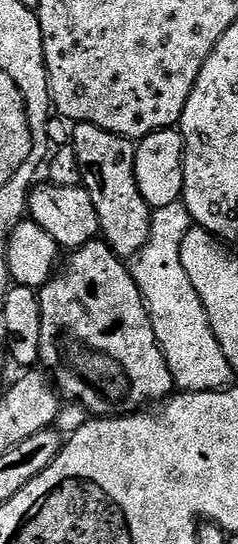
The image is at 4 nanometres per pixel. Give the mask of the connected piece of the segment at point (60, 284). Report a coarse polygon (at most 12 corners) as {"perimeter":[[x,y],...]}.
{"perimeter":[[106,241],[37,293],[39,360],[96,418],[176,392]]}

